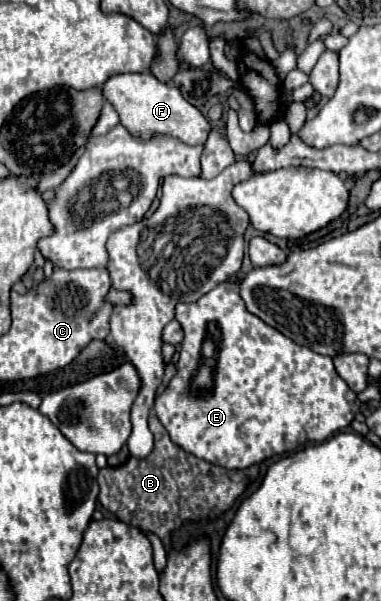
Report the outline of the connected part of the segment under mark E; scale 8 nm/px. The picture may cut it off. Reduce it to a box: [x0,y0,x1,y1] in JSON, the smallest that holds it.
[154,281,360,469]

